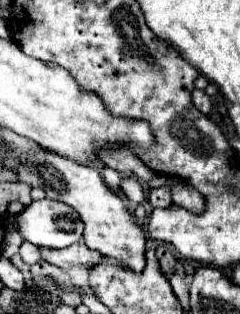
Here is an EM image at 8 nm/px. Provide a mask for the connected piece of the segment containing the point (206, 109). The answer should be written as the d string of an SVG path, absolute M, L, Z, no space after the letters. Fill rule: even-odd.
M195 88L195 90L191 92L191 96L193 96L193 104L195 104L195 108L197 108L199 112L203 112L203 114L209 114L209 112L211 112L211 100L209 100L209 96L207 96L203 90Z

